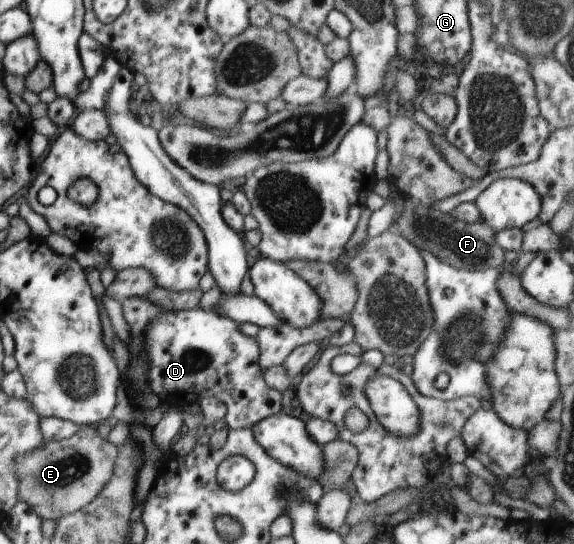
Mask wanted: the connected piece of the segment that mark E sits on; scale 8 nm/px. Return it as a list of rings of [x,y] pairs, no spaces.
[[[83,425],[69,439],[45,441],[17,466],[19,498],[45,519],[59,520],[84,509],[100,496],[114,474],[119,449],[97,434],[96,426]]]

